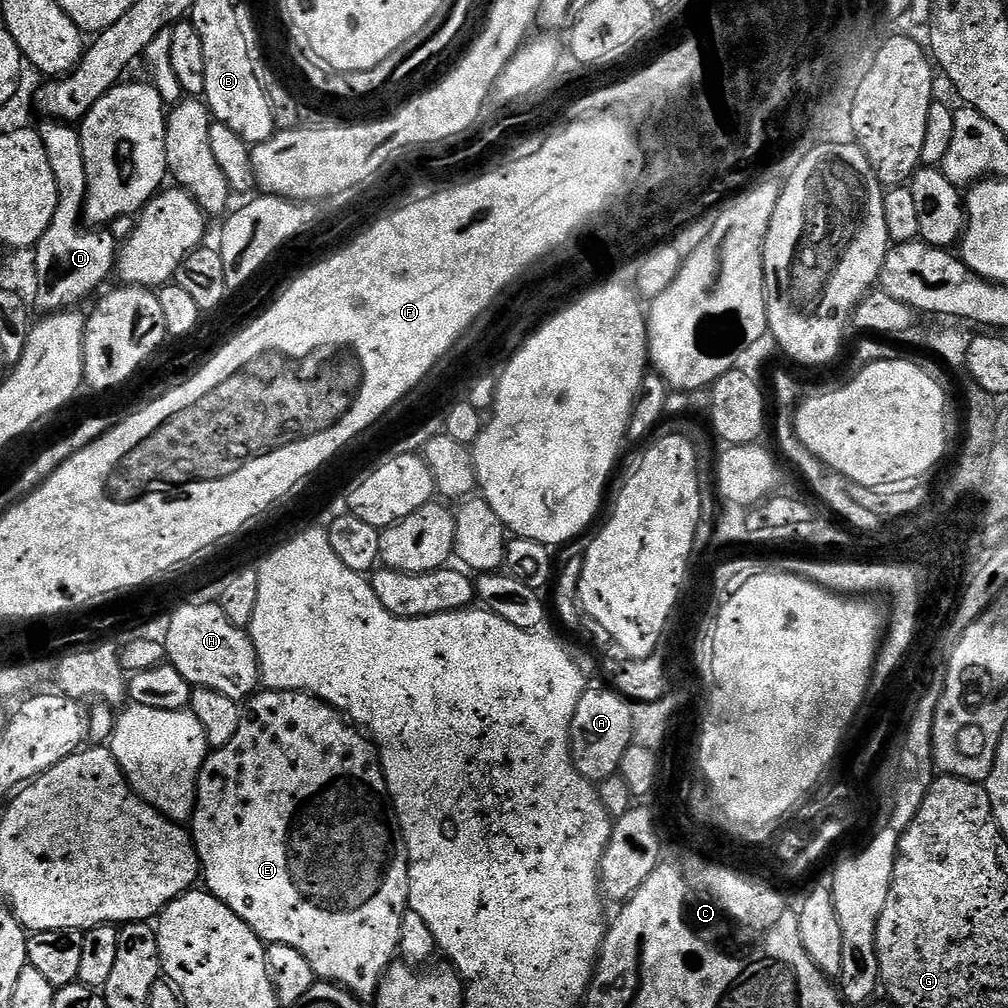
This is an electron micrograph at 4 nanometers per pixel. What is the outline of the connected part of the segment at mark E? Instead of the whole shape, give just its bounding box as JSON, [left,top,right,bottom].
[190,691,409,1002]

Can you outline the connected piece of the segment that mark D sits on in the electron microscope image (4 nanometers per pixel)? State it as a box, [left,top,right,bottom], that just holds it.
[34,122,118,314]

